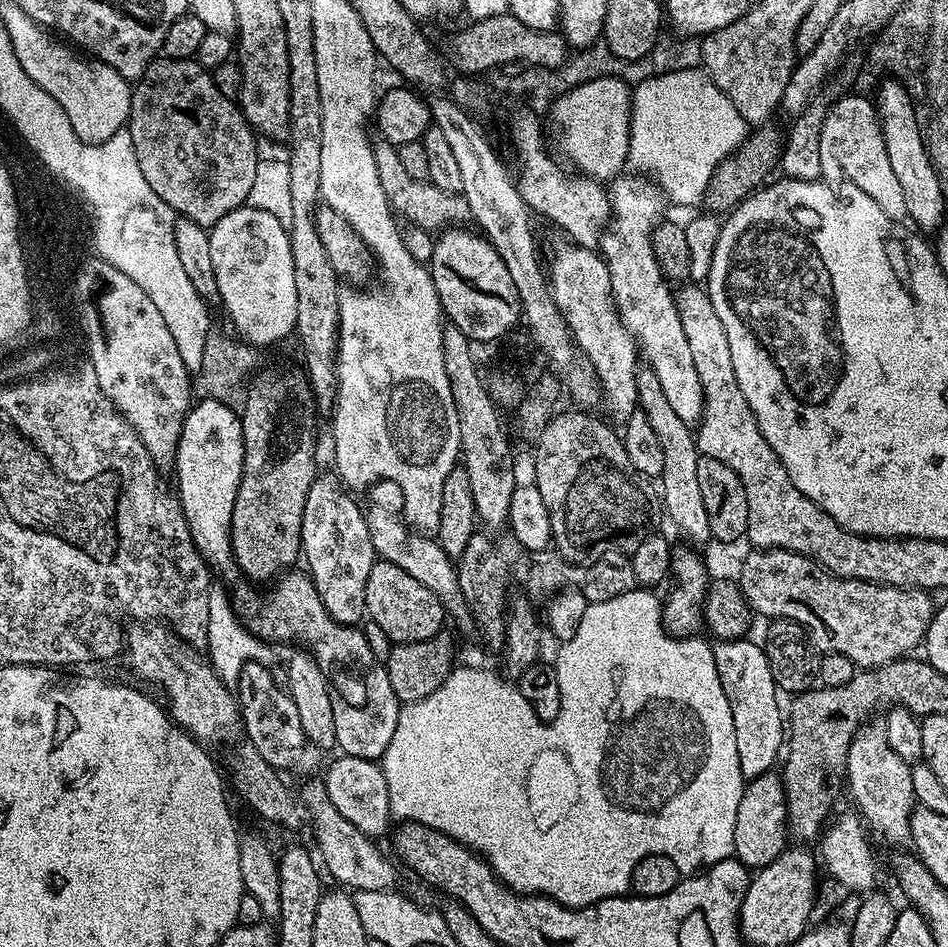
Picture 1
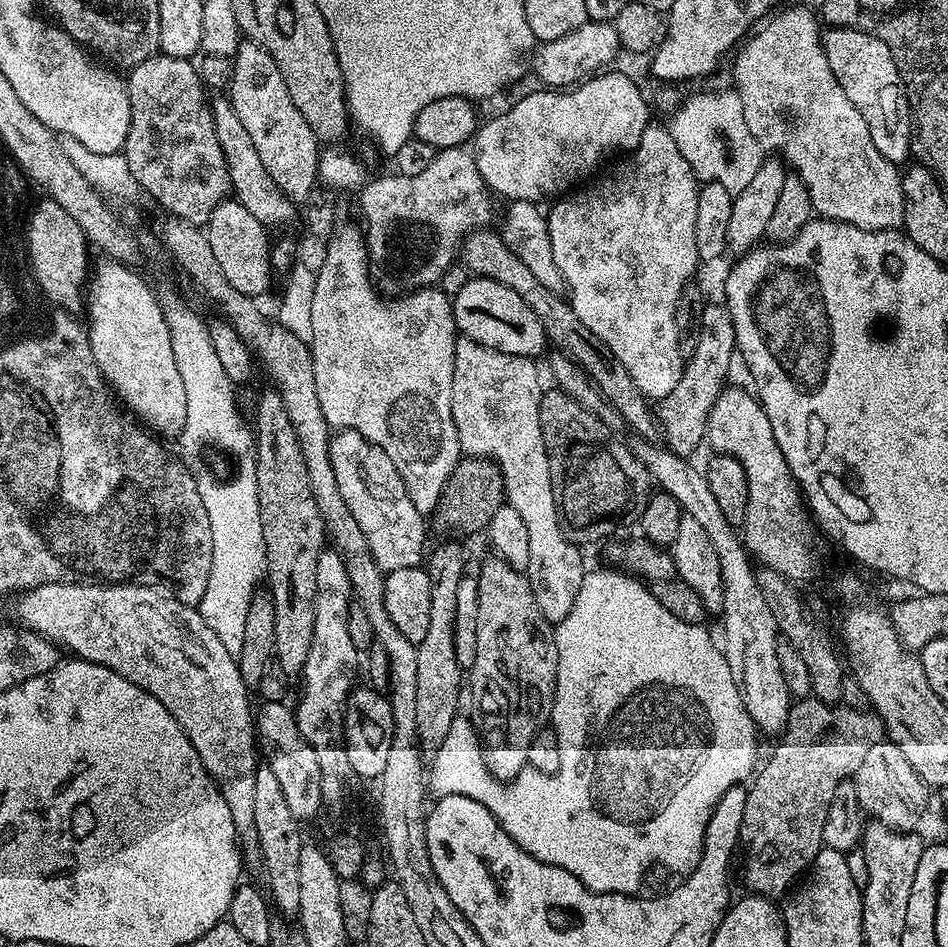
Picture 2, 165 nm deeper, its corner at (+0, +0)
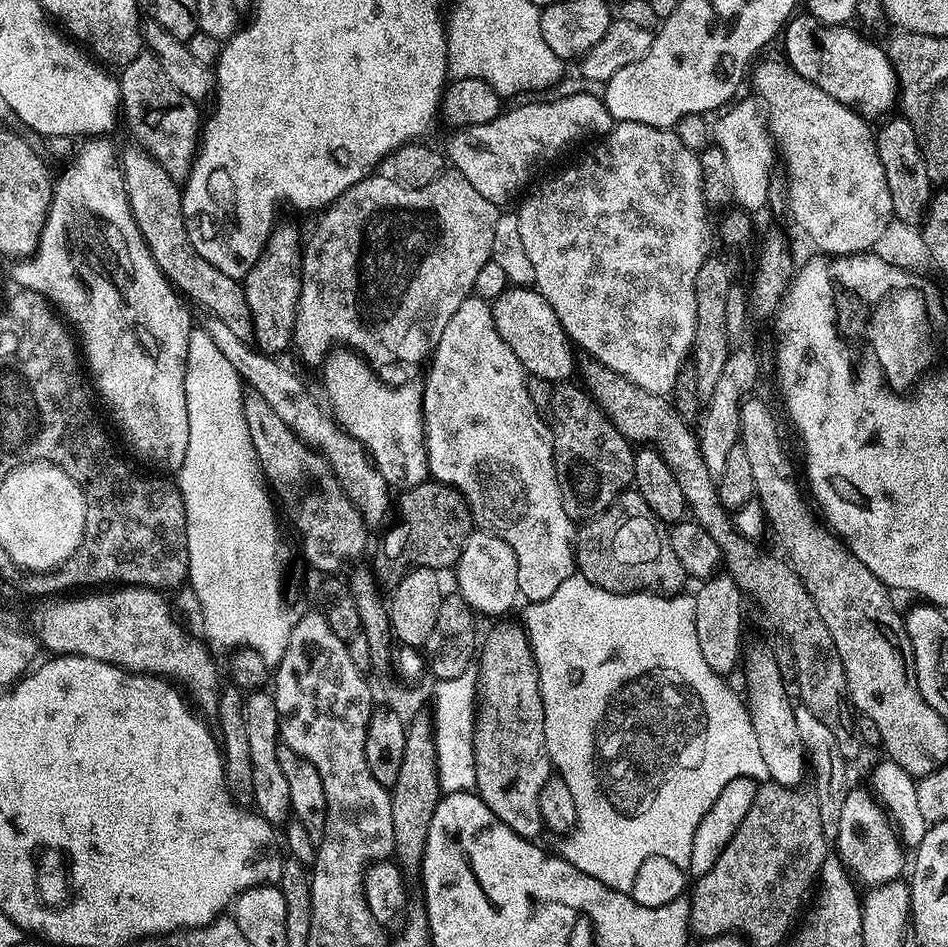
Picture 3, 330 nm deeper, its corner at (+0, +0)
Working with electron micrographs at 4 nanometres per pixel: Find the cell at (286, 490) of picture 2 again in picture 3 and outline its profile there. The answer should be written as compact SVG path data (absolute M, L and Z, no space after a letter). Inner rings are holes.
M131 147L119 153L118 163L124 173L124 193L132 217L154 262L158 262L162 274L181 297L187 298L193 305L201 304L211 319L223 322L232 333L245 338L251 337L252 319L250 306L246 306L243 283L235 276L222 274L218 266L210 266L210 262L206 262L206 258L202 258L202 254L194 250L186 234L186 222L180 205L181 185L170 178L170 174L166 174L166 170L158 166L158 162L154 162L145 148Z

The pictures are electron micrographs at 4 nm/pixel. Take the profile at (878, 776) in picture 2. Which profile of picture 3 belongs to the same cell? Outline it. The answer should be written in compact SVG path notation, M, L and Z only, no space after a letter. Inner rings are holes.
M850 790L846 796L838 822L838 834L834 838L834 850L846 871L859 884L876 887L887 881L899 879L907 867L904 848L897 837L889 816L878 800L869 792Z

